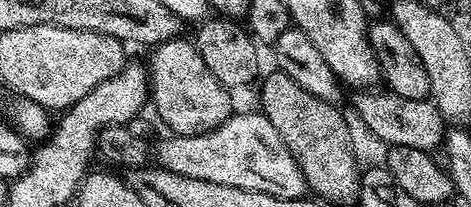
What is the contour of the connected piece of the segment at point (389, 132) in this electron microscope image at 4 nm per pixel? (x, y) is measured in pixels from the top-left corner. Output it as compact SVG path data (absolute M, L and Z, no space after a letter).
M358 91L353 95L352 109L368 125L371 138L386 141L389 146L403 145L427 151L435 150L443 144L447 132L447 122L442 120L440 111L433 100L404 99L389 91Z

